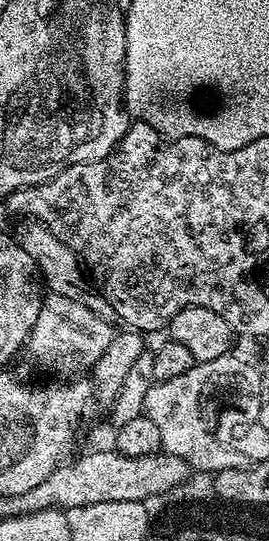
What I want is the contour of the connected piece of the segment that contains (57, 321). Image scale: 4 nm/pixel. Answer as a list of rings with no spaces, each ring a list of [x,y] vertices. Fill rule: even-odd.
[[[50,293],[41,299],[39,320],[35,320],[35,328],[29,333],[27,354],[29,350],[34,364],[45,370],[54,370],[57,373],[54,375],[77,376],[80,370],[92,368],[99,356],[107,352],[107,344],[111,344],[115,333],[111,327],[109,320],[99,317],[78,299]]]

